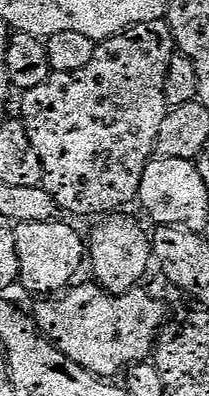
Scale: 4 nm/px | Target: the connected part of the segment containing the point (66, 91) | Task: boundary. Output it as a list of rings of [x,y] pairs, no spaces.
[[[165,19],[153,20],[147,24],[132,26],[127,32],[121,32],[118,36],[101,41],[95,47],[94,57],[92,62],[88,62],[88,66],[71,72],[54,72],[40,86],[27,88],[21,93],[22,113],[20,113],[20,119],[25,124],[28,138],[42,163],[44,187],[61,211],[63,208],[64,211],[71,212],[74,216],[96,216],[95,218],[102,218],[107,214],[114,214],[119,210],[125,209],[127,207],[125,204],[137,197],[138,187],[144,178],[146,163],[155,155],[160,126],[164,122],[168,111],[167,81],[164,78],[170,75],[175,60],[176,45],[169,23]]]

